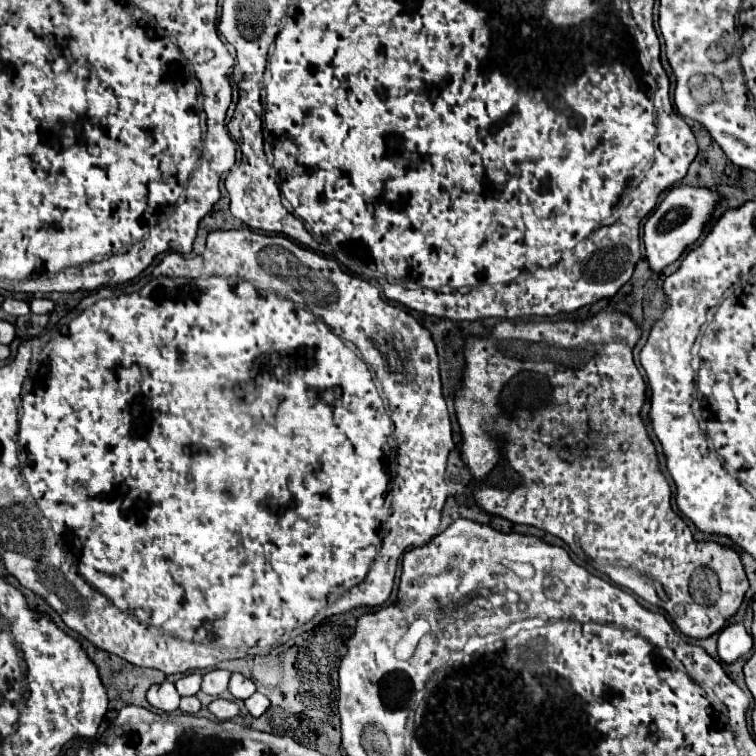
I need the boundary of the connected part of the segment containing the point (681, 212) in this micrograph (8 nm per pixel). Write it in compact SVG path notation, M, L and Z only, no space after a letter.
M682 185L682 187L674 187L668 191L664 201L644 223L646 261L652 273L660 273L664 267L674 263L682 255L682 251L700 237L702 227L710 219L718 201L720 201L718 193L714 193L712 189L704 189L704 187L684 187Z

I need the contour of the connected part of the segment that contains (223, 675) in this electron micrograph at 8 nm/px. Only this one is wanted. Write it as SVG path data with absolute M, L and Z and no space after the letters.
M212 669L212 671L204 673L204 677L202 677L202 691L212 697L218 697L222 691L226 691L228 681L230 681L230 671Z

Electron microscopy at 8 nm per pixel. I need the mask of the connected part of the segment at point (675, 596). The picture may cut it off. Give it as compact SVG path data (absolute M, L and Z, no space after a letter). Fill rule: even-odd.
M604 309L596 317L582 323L558 321L514 325L510 321L500 321L488 337L468 341L464 381L454 399L456 417L464 435L462 459L476 479L484 479L500 461L498 445L494 441L498 435L504 435L508 441L506 461L514 471L522 475L522 485L510 489L482 487L474 493L478 505L492 515L510 519L512 523L534 525L560 537L578 557L588 557L592 561L592 567L606 573L616 585L630 589L646 603L662 607L686 637L706 639L722 631L728 619L736 615L744 601L748 579L742 569L740 555L734 549L720 547L712 541L694 541L686 521L670 507L670 485L658 469L654 443L650 441L646 427L640 421L640 407L644 403L646 385L632 361L632 349L638 339L640 331L628 315ZM518 371L536 371L544 373L550 379L550 405L556 405L556 409L548 409L550 423L544 423L542 429L540 423L528 423L522 429L520 425L510 423L510 419L500 415L498 395L510 377L514 377ZM604 427L608 429L606 435L600 433ZM544 433L560 441L572 433L578 445L578 455L574 455L572 461L566 461L556 447L540 441ZM586 439L594 439L594 445L580 447ZM690 579L694 579L692 595ZM656 581L664 587L666 601L658 595Z

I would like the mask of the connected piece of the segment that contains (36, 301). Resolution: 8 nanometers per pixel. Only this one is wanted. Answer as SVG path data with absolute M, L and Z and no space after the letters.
M34 297L30 301L30 309L36 315L44 315L44 313L50 313L54 309L54 301L52 299L44 299L44 297Z

